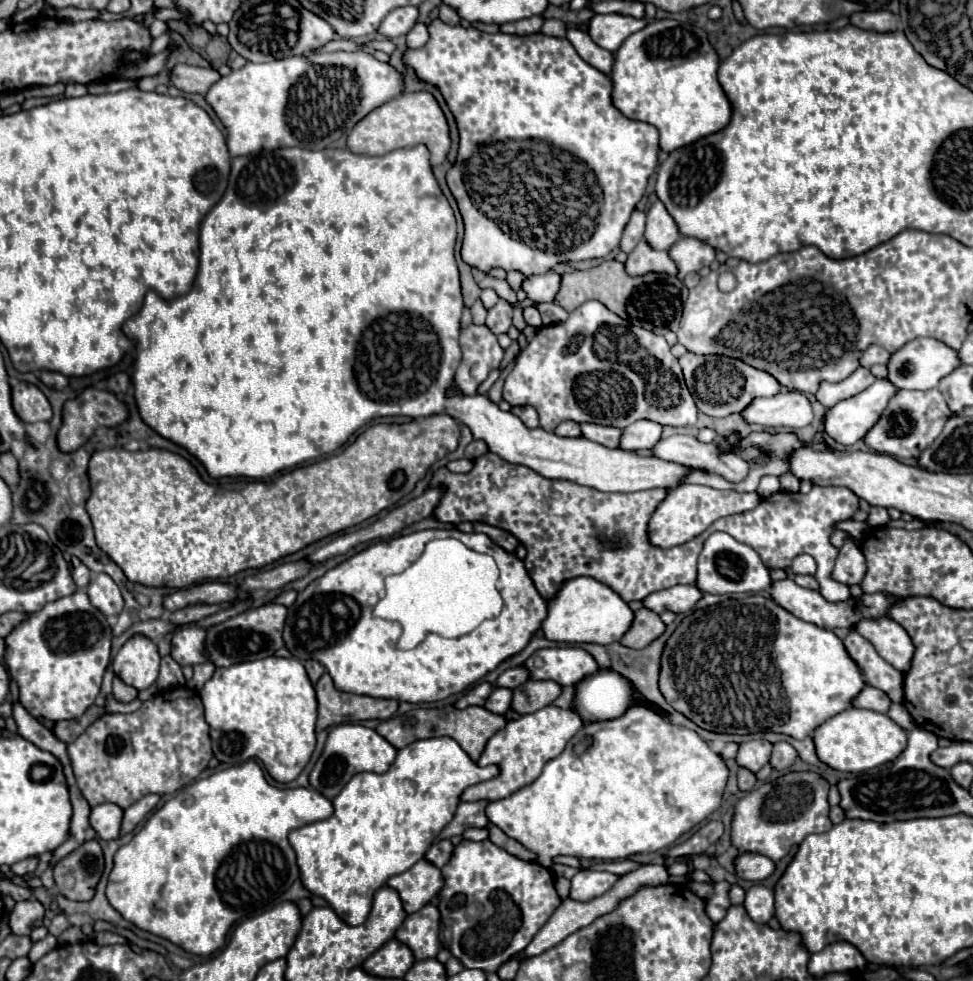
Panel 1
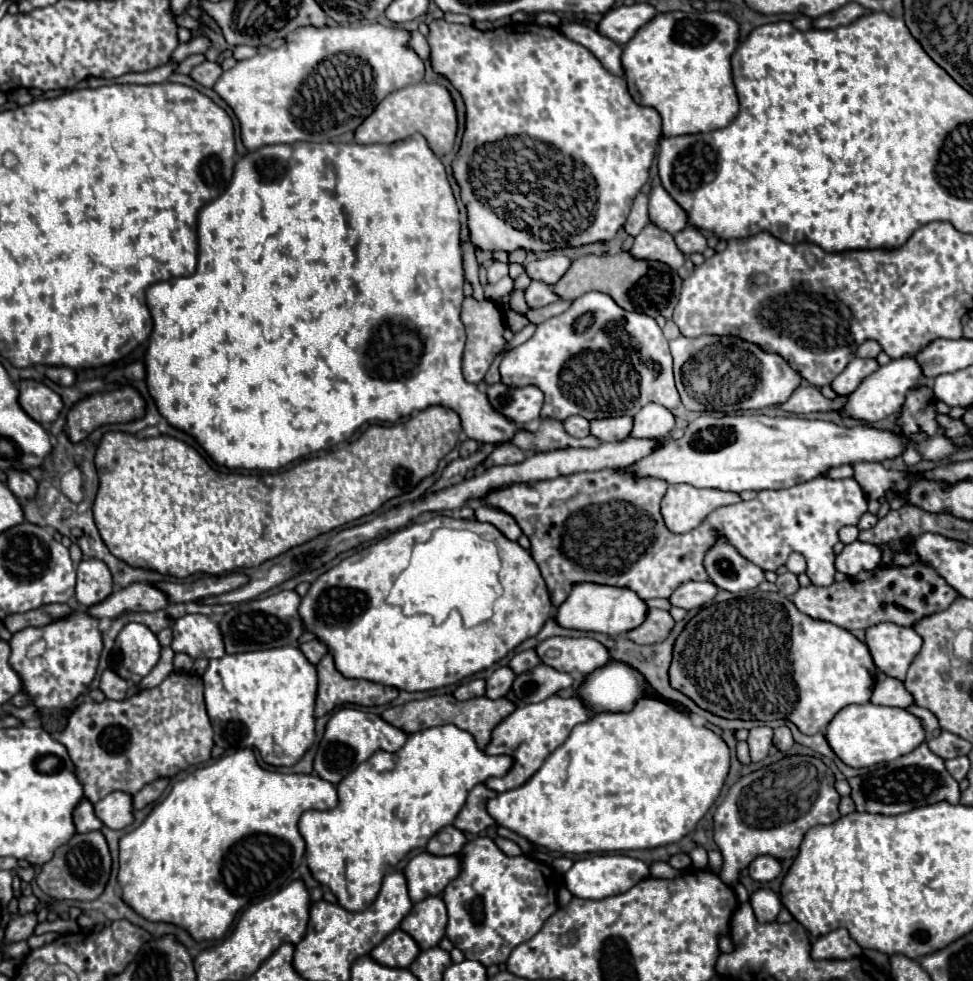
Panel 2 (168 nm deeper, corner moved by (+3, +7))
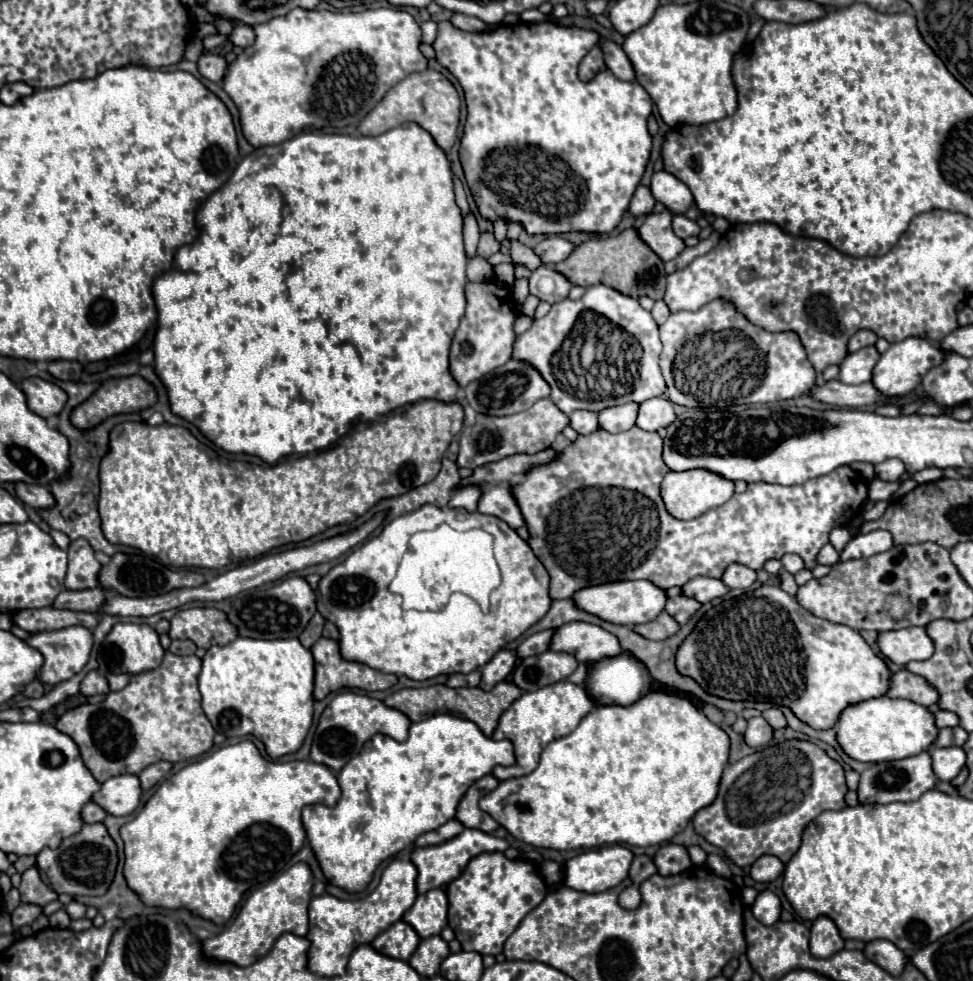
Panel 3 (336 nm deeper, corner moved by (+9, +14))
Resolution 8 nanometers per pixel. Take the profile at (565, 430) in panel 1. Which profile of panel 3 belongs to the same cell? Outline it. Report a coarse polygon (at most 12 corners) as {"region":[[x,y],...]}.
{"region":[[576,410],[570,414],[570,426],[578,434],[598,430],[596,412]]}

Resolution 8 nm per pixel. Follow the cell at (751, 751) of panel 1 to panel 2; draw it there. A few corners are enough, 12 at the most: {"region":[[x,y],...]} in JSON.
{"region":[[770,727],[750,729],[750,759],[762,761],[772,747]]}

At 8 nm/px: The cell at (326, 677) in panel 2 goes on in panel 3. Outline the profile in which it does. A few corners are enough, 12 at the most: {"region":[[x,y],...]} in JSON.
{"region":[[338,642],[312,646],[314,698],[342,688],[388,690],[394,674],[340,658]]}

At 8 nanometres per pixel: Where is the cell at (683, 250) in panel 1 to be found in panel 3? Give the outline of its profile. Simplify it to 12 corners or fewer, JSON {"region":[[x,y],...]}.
{"region":[[686,216],[672,218],[678,238],[698,236],[700,226]]}

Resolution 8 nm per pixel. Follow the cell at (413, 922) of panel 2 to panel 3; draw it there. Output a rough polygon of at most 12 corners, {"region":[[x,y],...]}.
{"region":[[436,888],[418,894],[404,914],[420,938],[446,926],[448,898]]}

